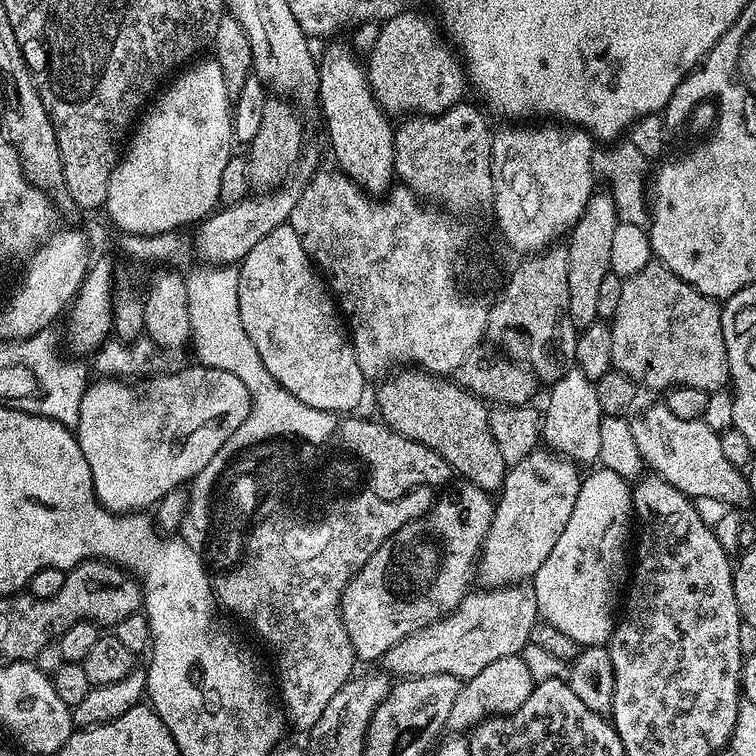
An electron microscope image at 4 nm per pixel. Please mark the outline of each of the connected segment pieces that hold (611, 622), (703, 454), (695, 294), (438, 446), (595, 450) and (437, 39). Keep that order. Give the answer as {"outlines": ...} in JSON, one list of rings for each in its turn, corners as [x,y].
{"outlines":[[[[601,467],[593,469],[592,474],[588,475],[588,473],[583,477],[583,480],[580,483],[580,490],[578,494],[578,501],[575,502],[574,510],[572,514],[570,514],[570,519],[566,522],[566,527],[562,530],[562,533],[558,536],[558,541],[554,544],[552,550],[550,550],[550,555],[546,558],[546,561],[543,562],[542,566],[539,567],[535,575],[532,579],[532,585],[536,594],[536,602],[539,617],[550,624],[552,626],[556,626],[556,628],[560,629],[564,634],[570,636],[572,640],[577,642],[581,647],[603,647],[612,637],[612,632],[616,625],[616,614],[613,614],[615,608],[617,611],[618,603],[620,597],[618,598],[618,592],[623,589],[623,586],[626,582],[626,577],[628,574],[628,565],[626,566],[626,562],[630,560],[630,532],[634,530],[634,513],[632,511],[632,491],[631,485],[629,481],[618,474],[615,474],[609,468]]],[[[656,402],[649,408],[631,417],[632,447],[641,461],[648,464],[655,475],[663,477],[666,482],[687,496],[693,498],[718,498],[730,506],[740,506],[754,493],[748,485],[747,475],[741,469],[730,466],[722,454],[720,432],[708,423],[707,419],[687,420],[670,414],[662,402]]],[[[651,262],[633,276],[627,277],[622,286],[618,310],[610,318],[613,336],[612,368],[626,375],[641,389],[653,388],[657,394],[680,384],[698,386],[715,394],[729,383],[726,342],[722,338],[721,305],[694,286],[690,286],[678,274],[662,263]]],[[[412,366],[393,371],[379,381],[378,387],[376,404],[380,407],[378,416],[383,423],[398,434],[409,436],[442,454],[457,477],[489,494],[499,493],[510,465],[502,462],[498,442],[494,442],[494,434],[490,434],[490,408],[485,401],[466,391],[455,379]]],[[[573,366],[568,369],[568,373],[555,384],[547,389],[548,405],[542,408],[542,440],[551,451],[558,452],[562,456],[571,458],[577,465],[595,465],[600,458],[602,450],[602,422],[604,412],[599,408],[596,384],[586,374],[582,374],[578,367]]],[[[407,10],[381,25],[374,48],[366,58],[366,71],[380,107],[392,116],[444,113],[465,97],[464,86],[466,88],[468,84],[466,69],[457,51],[445,40],[434,20],[432,22],[414,10]]]]}

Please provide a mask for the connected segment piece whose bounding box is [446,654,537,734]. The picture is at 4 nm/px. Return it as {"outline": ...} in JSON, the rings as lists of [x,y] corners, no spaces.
{"outline":[[[523,655],[498,659],[461,683],[458,698],[454,698],[454,710],[450,710],[447,731],[464,734],[490,716],[511,716],[522,707],[526,698],[530,698],[536,686],[537,683],[530,674],[530,666]]]}

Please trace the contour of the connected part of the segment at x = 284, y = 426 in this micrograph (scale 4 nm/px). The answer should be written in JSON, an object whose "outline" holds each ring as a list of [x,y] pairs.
{"outline":[[[232,266],[199,267],[192,273],[187,273],[185,282],[190,304],[191,345],[196,346],[196,352],[200,355],[199,363],[203,367],[226,370],[230,374],[234,374],[234,378],[239,378],[242,386],[246,386],[252,396],[252,409],[246,422],[242,422],[242,426],[238,426],[238,430],[234,430],[234,434],[230,434],[230,438],[226,438],[222,450],[218,450],[218,454],[214,454],[216,460],[220,460],[220,464],[228,468],[245,448],[282,436],[285,433],[304,433],[304,436],[311,437],[311,441],[322,440],[328,436],[328,432],[336,434],[338,430],[337,413],[318,410],[314,406],[306,406],[301,400],[294,398],[294,394],[290,394],[290,390],[286,390],[276,383],[270,370],[266,370],[262,358],[258,358],[258,350],[254,350],[254,342],[250,342],[250,334],[246,334],[246,330],[242,327],[242,314],[238,314],[239,271]]]}

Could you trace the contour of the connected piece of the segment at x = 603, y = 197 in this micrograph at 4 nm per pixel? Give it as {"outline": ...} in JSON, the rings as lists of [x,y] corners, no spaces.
{"outline":[[[595,191],[586,210],[569,233],[566,242],[569,259],[570,314],[577,327],[590,325],[598,318],[599,287],[611,271],[610,257],[613,233],[618,224],[617,210],[611,193]]]}

